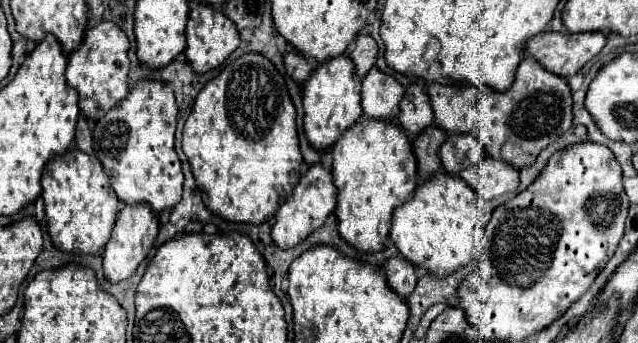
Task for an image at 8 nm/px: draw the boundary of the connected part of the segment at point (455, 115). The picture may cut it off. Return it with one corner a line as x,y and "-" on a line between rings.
427,86
427,94
435,112
435,124
453,134
467,134
473,130
473,122
477,116
477,98
479,88
475,86

